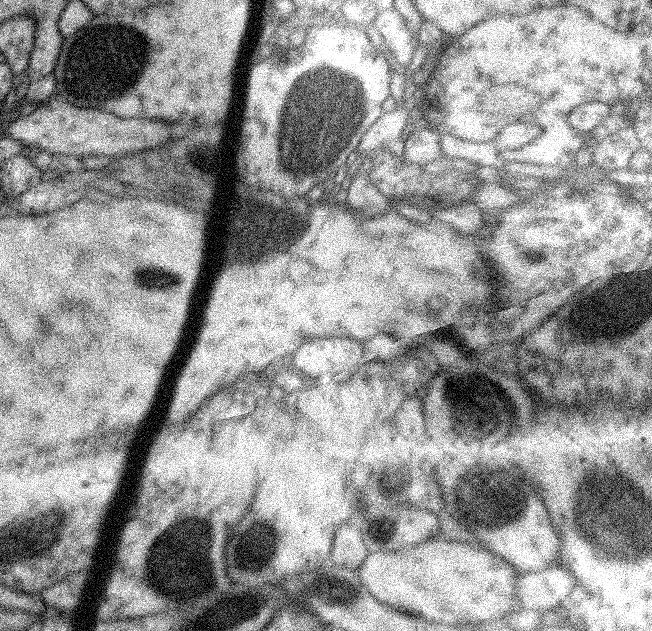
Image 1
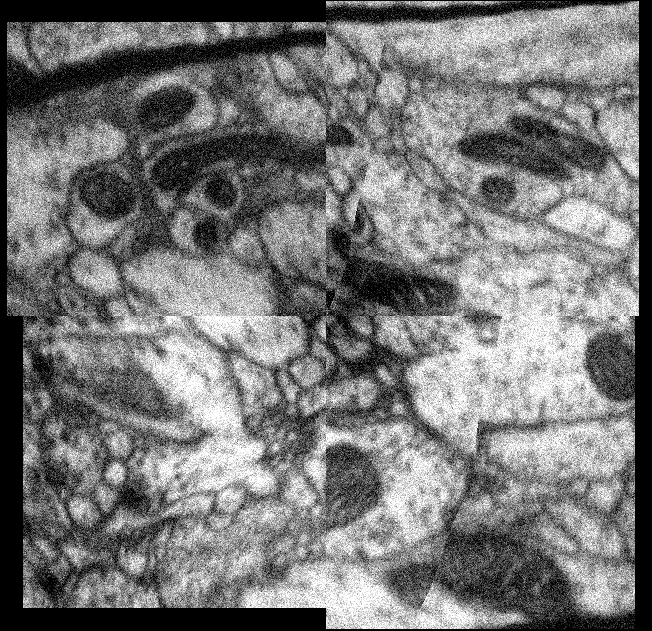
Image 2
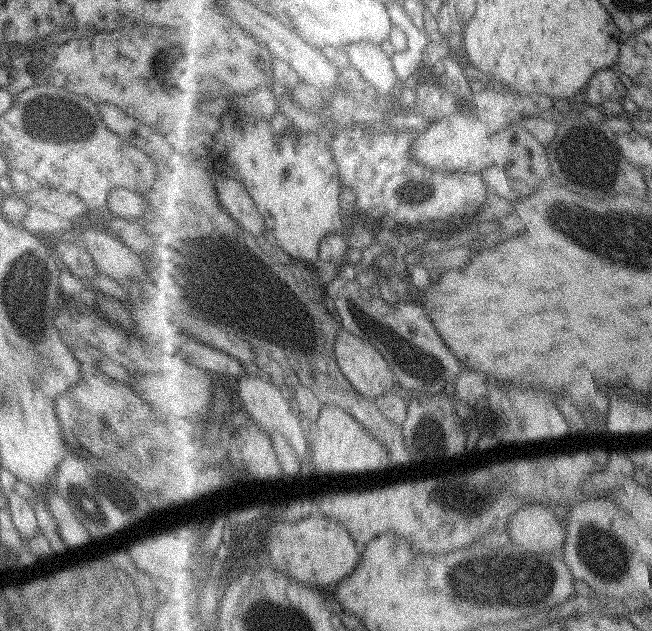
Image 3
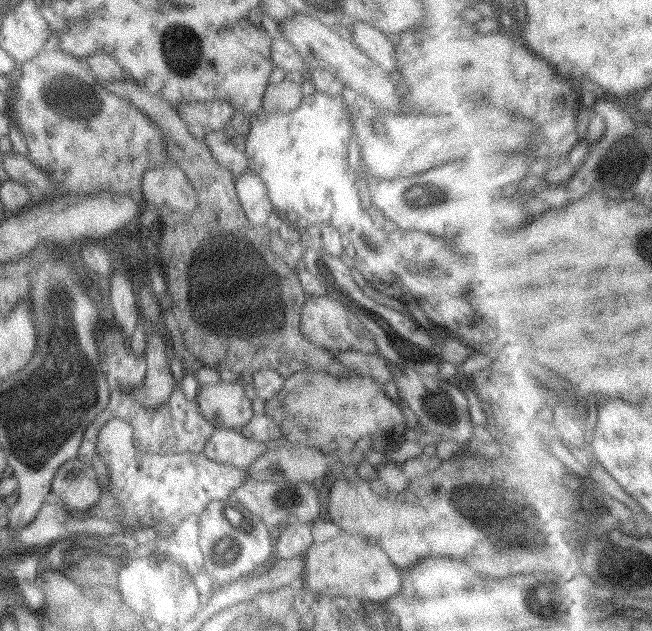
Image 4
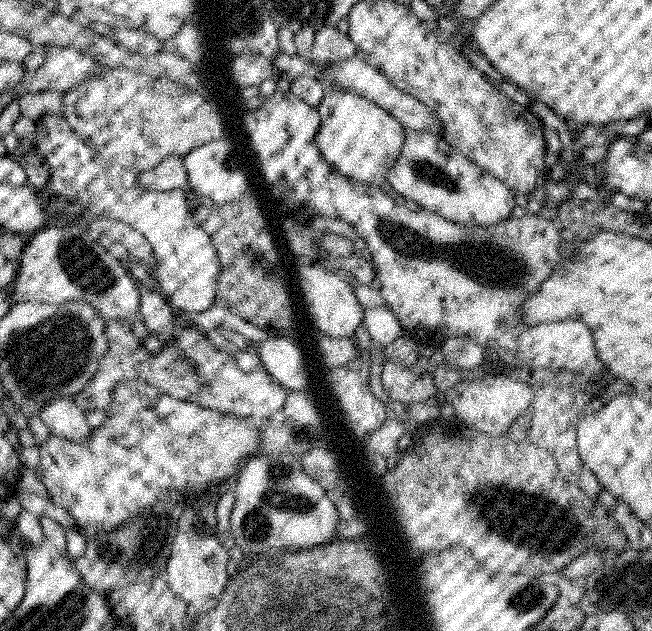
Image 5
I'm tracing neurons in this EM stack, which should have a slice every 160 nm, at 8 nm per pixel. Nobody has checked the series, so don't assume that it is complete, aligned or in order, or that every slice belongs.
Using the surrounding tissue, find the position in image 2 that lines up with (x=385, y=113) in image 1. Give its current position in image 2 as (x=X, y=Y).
(x=290, y=454)

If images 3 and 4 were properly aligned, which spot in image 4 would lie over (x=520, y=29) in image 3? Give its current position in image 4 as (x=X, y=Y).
(x=582, y=20)

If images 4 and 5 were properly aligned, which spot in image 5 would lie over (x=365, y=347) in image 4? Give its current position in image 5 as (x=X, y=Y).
(x=345, y=353)

